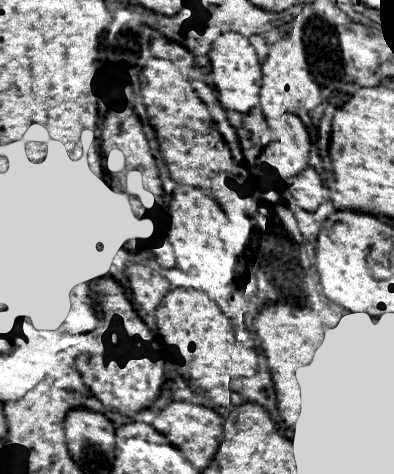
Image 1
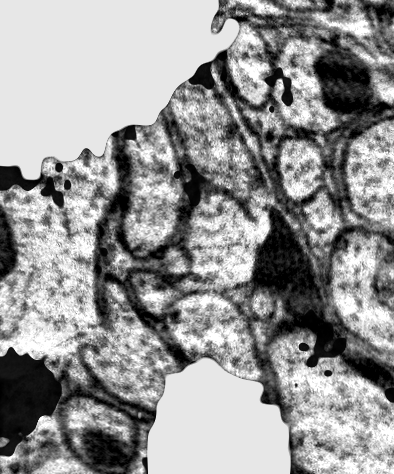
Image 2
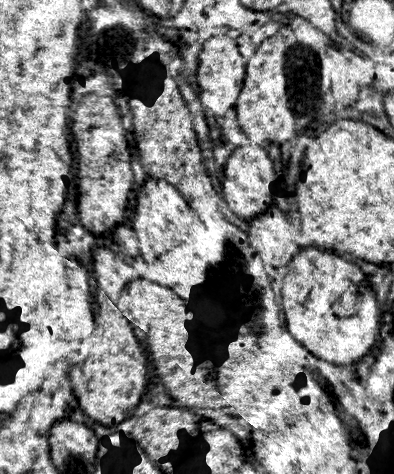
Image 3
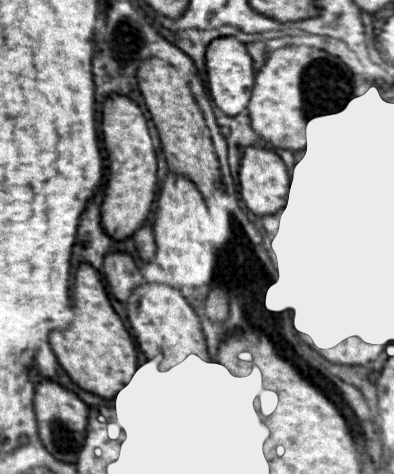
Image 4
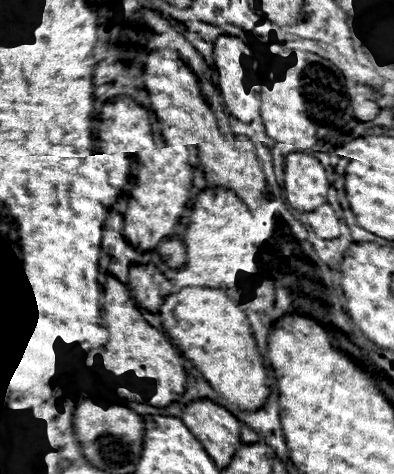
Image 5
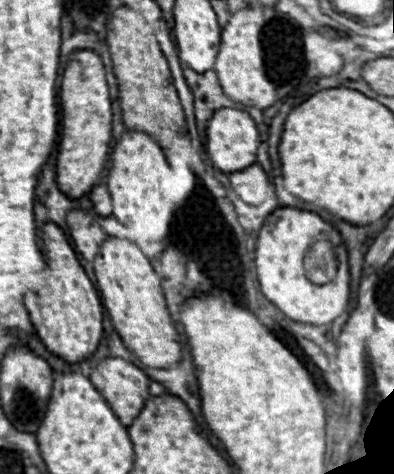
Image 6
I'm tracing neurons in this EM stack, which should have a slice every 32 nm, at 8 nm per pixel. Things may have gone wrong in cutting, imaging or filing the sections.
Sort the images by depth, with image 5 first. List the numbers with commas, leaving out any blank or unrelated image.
5, 4, 2, 6, 1, 3

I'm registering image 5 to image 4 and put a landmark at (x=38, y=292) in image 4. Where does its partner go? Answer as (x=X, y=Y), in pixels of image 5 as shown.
(x=74, y=314)

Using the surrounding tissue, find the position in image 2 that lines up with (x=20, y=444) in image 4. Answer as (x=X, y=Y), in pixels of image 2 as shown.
(x=45, y=453)

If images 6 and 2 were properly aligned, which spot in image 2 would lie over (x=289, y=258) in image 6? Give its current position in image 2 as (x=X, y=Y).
(x=361, y=284)

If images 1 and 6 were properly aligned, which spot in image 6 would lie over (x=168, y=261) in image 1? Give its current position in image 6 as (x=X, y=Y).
(x=106, y=211)

